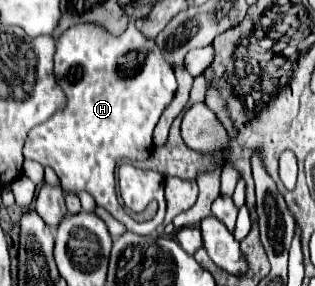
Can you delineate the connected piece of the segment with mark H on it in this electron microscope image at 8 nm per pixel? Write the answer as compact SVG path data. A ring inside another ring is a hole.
M132 23L118 37L110 35L104 27L98 25L74 25L66 29L66 33L62 33L60 39L56 41L54 75L56 75L56 83L66 95L66 107L28 133L24 145L24 157L38 161L44 167L52 167L54 173L60 177L62 189L90 193L96 205L104 207L128 231L138 235L154 233L164 217L154 217L150 221L138 223L128 215L130 209L124 207L122 193L119 191L118 168L121 165L134 167L132 161L145 160L150 156L154 147L152 131L158 123L160 113L172 101L178 89L174 71L164 61L162 51L156 47L154 39L146 39Z

